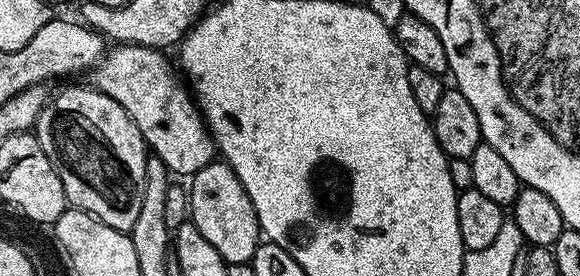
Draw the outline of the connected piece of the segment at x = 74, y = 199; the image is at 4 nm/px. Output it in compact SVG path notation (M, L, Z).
M64 88L45 104L36 120L34 135L46 158L50 158L50 166L54 166L58 178L62 178L65 201L71 207L80 208L106 222L106 226L114 226L114 230L131 233L134 221L142 211L142 194L146 194L150 152L130 114L126 114L126 110L122 110L114 98L102 94L97 88Z

